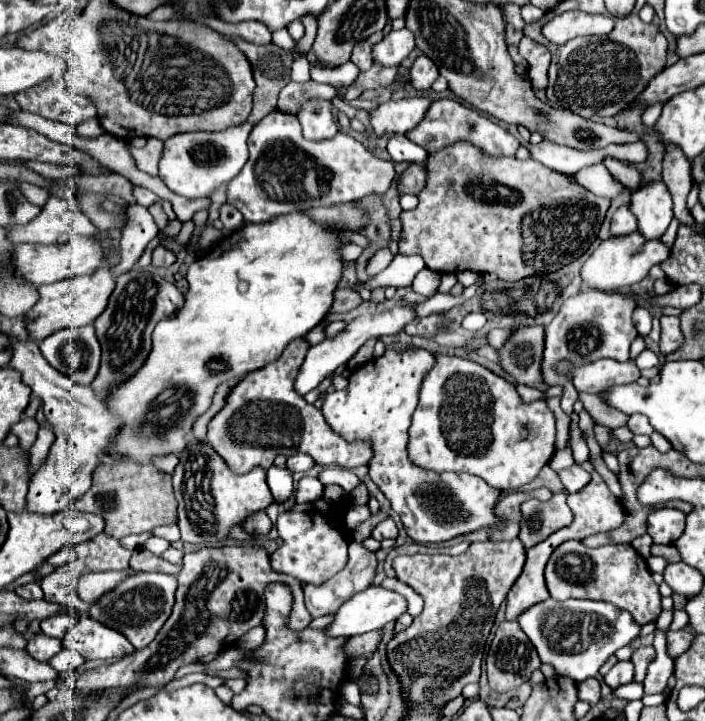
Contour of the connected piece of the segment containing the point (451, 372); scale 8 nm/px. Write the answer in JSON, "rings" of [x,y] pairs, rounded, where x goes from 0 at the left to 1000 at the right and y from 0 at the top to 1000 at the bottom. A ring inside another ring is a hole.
{"rings":[[[621,494],[618,505],[607,516],[607,524],[599,527],[596,555],[582,591],[579,627],[582,638],[587,638],[596,649],[616,655],[664,655],[681,660],[692,674],[706,680],[732,680],[755,669],[780,641],[789,624],[786,610],[786,574],[774,558],[740,558],[729,533],[670,499],[652,494]]]}

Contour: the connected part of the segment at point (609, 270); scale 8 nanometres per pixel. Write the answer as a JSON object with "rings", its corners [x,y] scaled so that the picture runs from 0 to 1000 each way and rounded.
{"rings":[[[896,322],[888,327],[868,327],[857,333],[843,347],[843,352],[831,361],[831,366],[826,369],[826,388],[828,388],[828,397],[834,399],[874,405],[913,388],[922,372],[930,366],[939,366],[948,355],[950,355],[950,344],[939,333],[916,333],[905,322]]]}

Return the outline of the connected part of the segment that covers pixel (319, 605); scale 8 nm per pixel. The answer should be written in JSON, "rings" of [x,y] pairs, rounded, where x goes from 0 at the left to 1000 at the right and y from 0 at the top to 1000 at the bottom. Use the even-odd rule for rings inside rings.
{"rings":[[[499,752],[496,777],[485,793],[479,793],[474,802],[462,804],[454,813],[431,813],[434,843],[440,846],[443,857],[477,849],[502,824],[519,818],[533,799],[533,785],[533,768],[519,763],[513,752]]]}

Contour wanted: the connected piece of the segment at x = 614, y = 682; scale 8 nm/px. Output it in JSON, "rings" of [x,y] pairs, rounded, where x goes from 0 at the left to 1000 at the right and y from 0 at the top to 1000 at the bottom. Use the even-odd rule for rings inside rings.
{"rings":[[[874,918],[868,924],[868,929],[854,940],[854,946],[860,951],[865,951],[868,957],[874,957],[877,951],[882,951],[888,946],[896,946],[896,940],[899,940],[899,924],[896,924],[896,918]]]}

